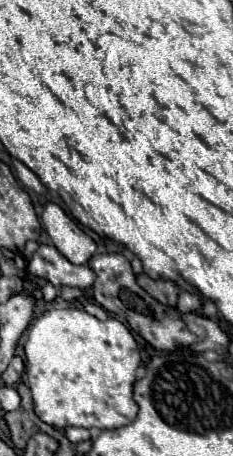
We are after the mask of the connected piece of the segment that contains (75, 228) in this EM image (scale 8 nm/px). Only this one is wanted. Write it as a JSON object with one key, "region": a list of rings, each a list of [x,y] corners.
{"region":[[[47,203],[43,211],[43,225],[49,233],[53,245],[75,265],[87,263],[95,255],[95,241],[69,217],[65,211],[55,205]]]}

